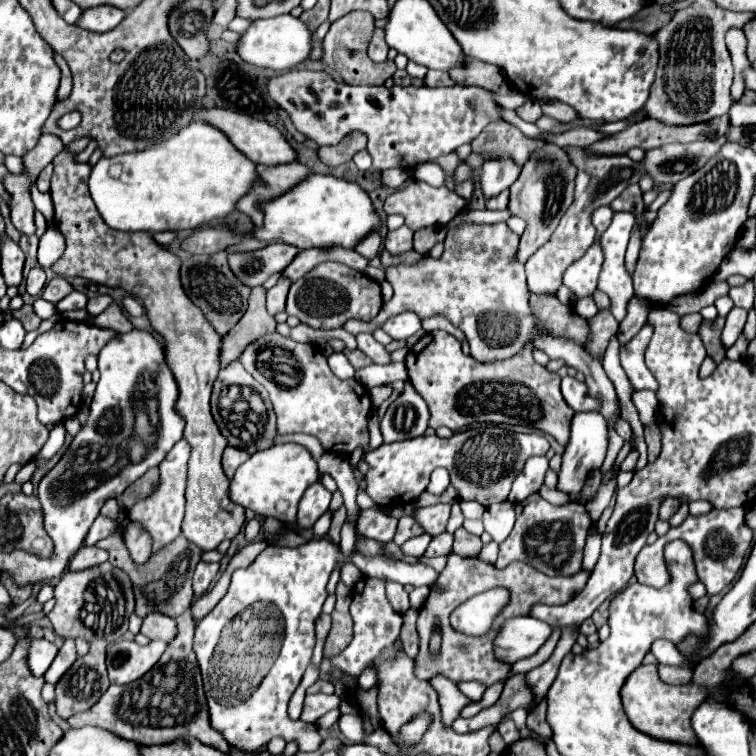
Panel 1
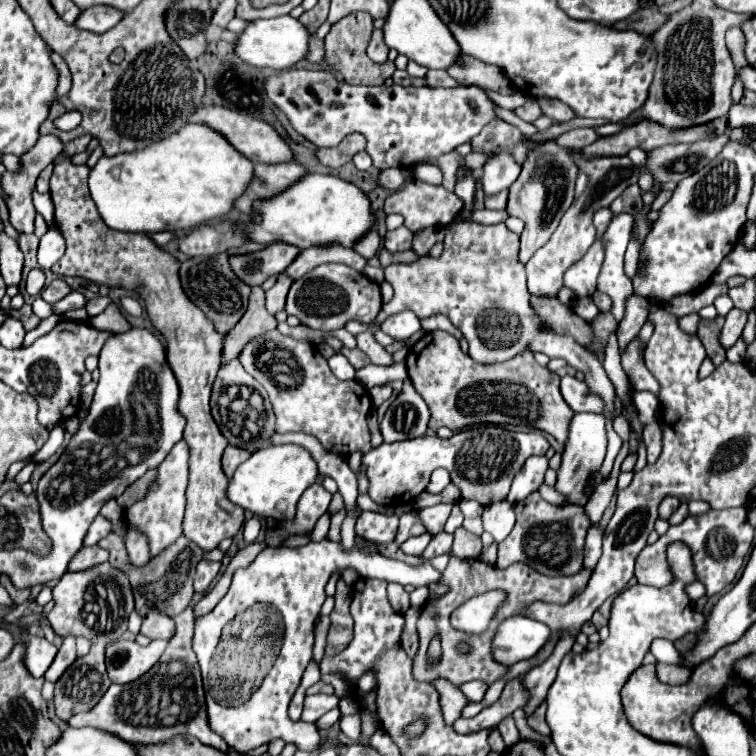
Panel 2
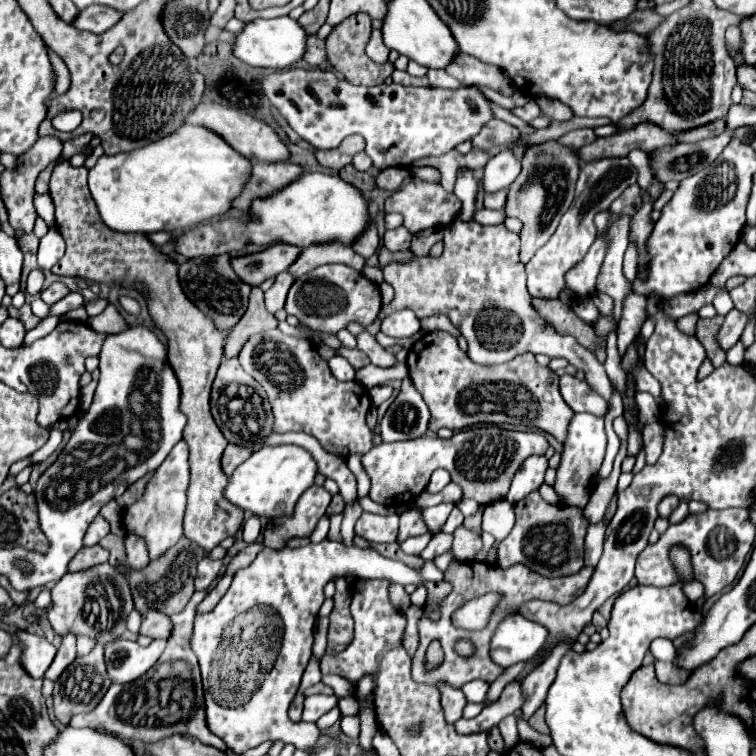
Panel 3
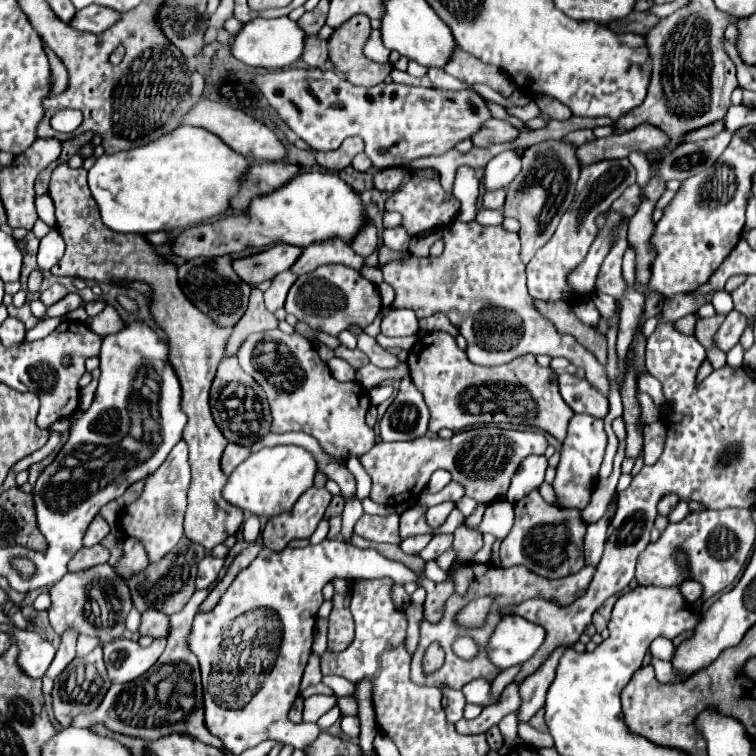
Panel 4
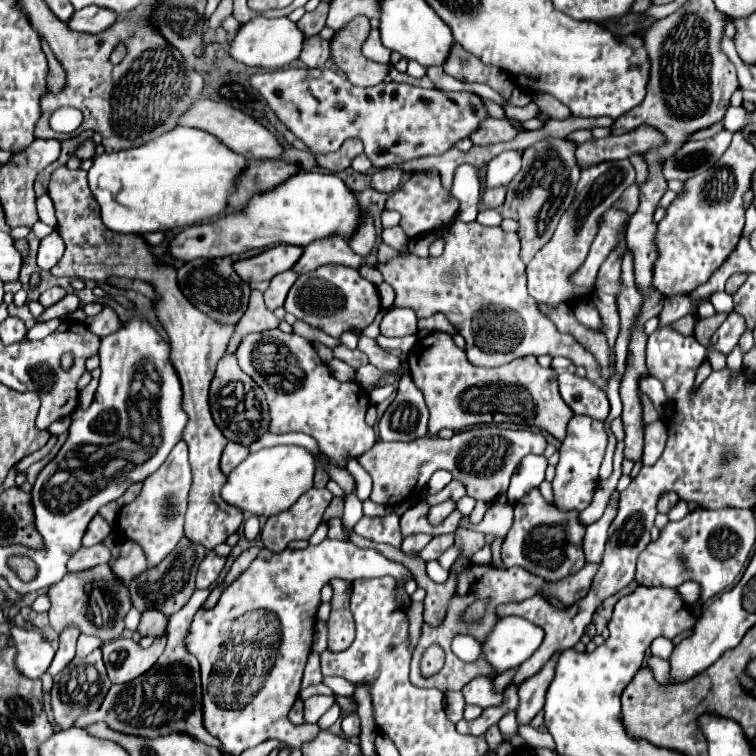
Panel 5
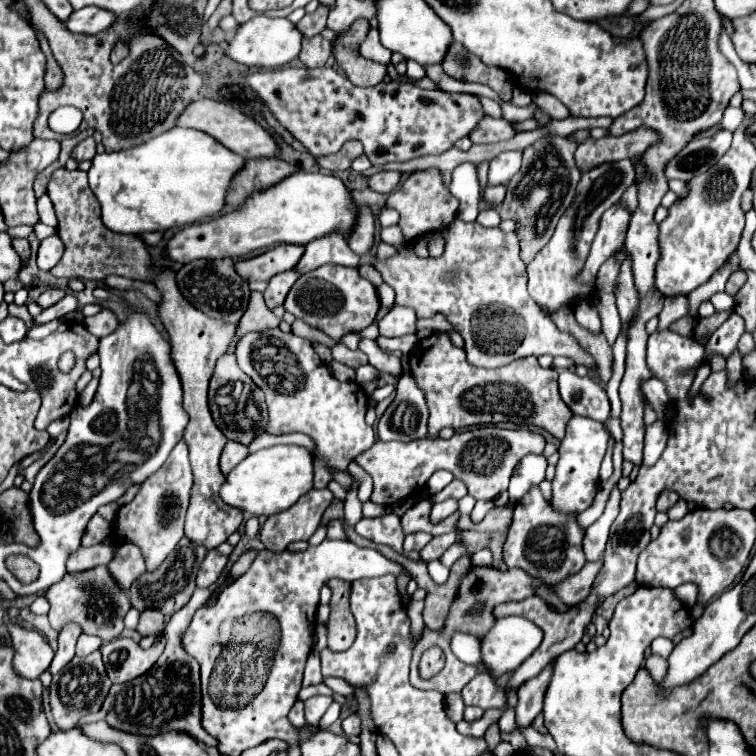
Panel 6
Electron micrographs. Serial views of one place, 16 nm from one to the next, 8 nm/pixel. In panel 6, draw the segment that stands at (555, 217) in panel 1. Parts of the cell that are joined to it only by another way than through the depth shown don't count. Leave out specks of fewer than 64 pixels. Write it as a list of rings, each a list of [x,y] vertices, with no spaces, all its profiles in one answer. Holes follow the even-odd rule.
[[[542,138],[534,142],[524,150],[522,168],[508,184],[506,200],[500,206],[500,216],[504,220],[512,218],[518,222],[516,234],[520,238],[520,258],[524,264],[528,264],[536,252],[548,244],[560,216],[574,200],[574,190],[580,180],[580,170],[574,160],[576,146],[576,140],[572,138]]]

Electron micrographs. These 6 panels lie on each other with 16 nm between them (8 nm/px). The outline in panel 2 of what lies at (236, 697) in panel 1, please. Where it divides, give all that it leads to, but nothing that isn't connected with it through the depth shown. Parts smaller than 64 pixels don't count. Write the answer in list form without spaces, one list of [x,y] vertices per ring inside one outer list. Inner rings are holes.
[[[330,540],[308,542],[298,548],[268,546],[248,568],[234,572],[226,596],[210,614],[196,620],[192,648],[202,670],[208,722],[230,748],[248,752],[274,738],[294,742],[298,750],[306,752],[318,748],[320,736],[316,736],[316,728],[310,728],[304,722],[292,722],[288,718],[288,702],[312,660],[314,624],[326,600],[326,584],[330,576],[335,572],[341,576],[347,567],[354,568],[361,578],[392,580],[402,586],[428,586],[440,578],[440,572],[428,562],[410,566],[400,560],[388,560],[380,554],[362,552],[357,546],[345,551],[340,542]],[[258,602],[272,606],[282,620],[254,622],[254,628],[236,632],[232,626],[234,618],[242,616],[244,610]],[[228,632],[236,632],[236,636],[228,636]],[[264,632],[270,632],[270,640],[262,636]]]

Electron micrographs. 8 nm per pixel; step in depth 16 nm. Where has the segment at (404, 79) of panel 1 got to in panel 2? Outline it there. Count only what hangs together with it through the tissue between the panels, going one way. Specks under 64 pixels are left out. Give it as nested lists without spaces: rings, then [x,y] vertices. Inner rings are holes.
[[[398,70],[398,72],[394,72],[394,83],[401,84],[403,86],[426,86],[427,80],[424,78],[412,78],[412,76],[408,76],[406,72],[402,72],[402,70]]]

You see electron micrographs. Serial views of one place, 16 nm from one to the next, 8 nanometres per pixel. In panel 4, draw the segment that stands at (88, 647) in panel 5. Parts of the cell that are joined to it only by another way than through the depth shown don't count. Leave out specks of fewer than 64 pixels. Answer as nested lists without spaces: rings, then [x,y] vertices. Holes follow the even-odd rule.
[[[78,636],[78,656],[86,656],[88,652],[94,650],[96,644],[98,644],[96,638],[90,638],[90,636]]]

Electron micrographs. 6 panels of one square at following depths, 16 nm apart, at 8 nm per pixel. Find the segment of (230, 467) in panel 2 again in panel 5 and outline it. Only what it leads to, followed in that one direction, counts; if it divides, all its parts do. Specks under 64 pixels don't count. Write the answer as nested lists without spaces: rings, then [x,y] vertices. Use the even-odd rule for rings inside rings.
[[[228,442],[226,448],[224,448],[224,452],[222,452],[222,460],[220,460],[222,472],[228,476],[242,460],[248,458],[248,454],[250,454],[250,450],[244,448],[242,444],[232,444],[232,442]]]

